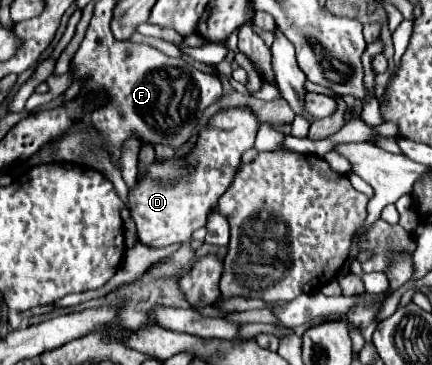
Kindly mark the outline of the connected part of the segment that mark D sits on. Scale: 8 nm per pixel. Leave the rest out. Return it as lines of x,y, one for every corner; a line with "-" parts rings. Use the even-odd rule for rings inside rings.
248,109
220,111
200,131
198,145
188,157
152,163
148,173
128,195
140,243
166,247
176,241
190,239
198,227
206,225
208,211
230,187
242,153
254,145
256,131
258,123

